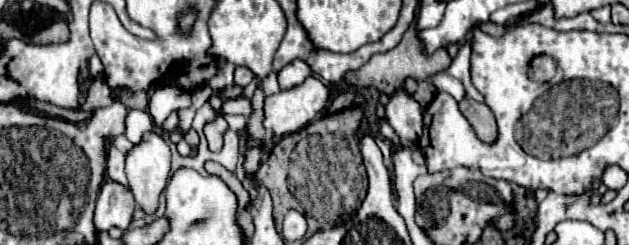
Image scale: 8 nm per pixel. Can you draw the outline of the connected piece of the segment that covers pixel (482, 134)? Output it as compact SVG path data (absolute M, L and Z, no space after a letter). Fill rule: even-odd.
M463 98L459 102L459 108L461 108L463 116L469 120L469 124L475 128L479 140L483 140L485 144L495 142L495 138L499 136L497 122L495 122L495 116L491 114L491 108L487 104L479 104L471 98Z

